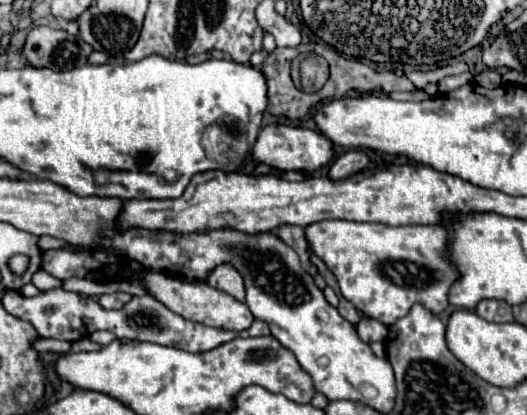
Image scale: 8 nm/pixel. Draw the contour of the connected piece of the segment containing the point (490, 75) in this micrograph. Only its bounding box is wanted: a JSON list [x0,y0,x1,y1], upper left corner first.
[475,70,503,88]

